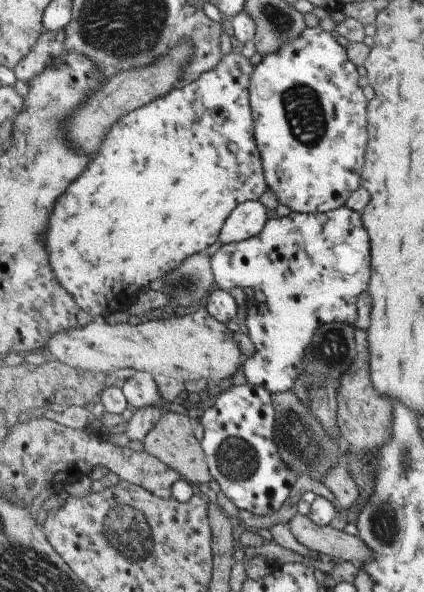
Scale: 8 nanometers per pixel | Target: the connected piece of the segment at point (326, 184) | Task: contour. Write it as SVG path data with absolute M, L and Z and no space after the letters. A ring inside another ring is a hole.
M307 27L297 39L283 46L274 53L263 56L257 64L252 74L250 82L251 104L254 109L254 119L256 120L255 138L257 146L262 154L264 169L266 170L266 181L273 189L281 204L287 206L296 213L326 213L339 207L345 206L351 195L362 186L362 174L366 168L365 152L370 140L369 125L369 99L363 94L363 88L359 86L359 72L357 65L351 62L348 49L341 46L335 40L336 34L324 32L321 27Z

